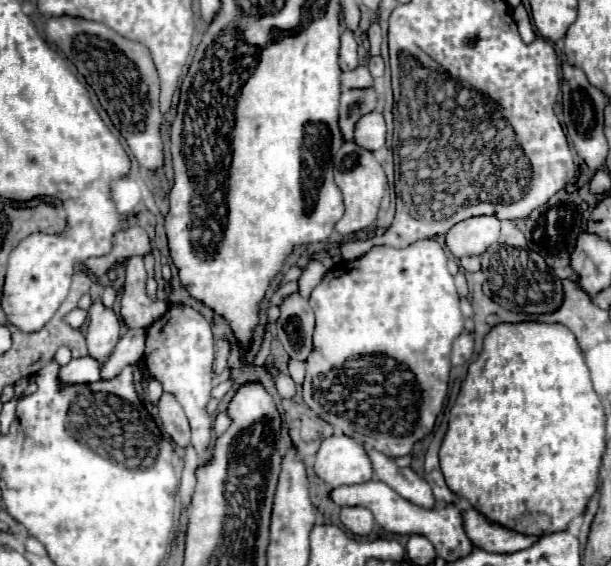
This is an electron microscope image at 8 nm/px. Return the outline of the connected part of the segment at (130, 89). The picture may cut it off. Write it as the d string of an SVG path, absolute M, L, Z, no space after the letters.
M52 17L46 25L46 37L52 41L82 73L94 89L102 109L126 139L138 165L148 171L164 167L164 143L160 135L162 113L158 109L160 81L152 55L138 41L130 41L102 23L78 17Z

